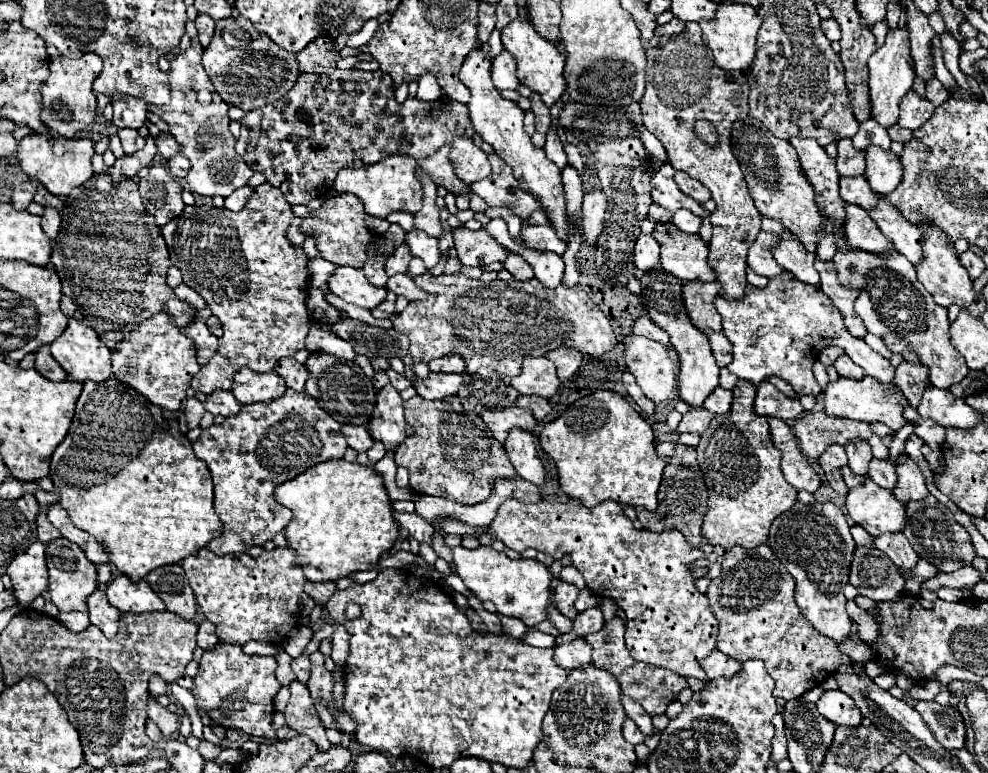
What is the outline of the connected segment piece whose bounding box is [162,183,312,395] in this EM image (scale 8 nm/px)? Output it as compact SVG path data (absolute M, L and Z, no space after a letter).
M264 183L254 189L242 211L232 213L228 209L216 209L214 205L192 205L174 217L174 221L162 227L162 237L168 245L170 261L182 271L182 279L190 285L210 307L212 315L222 323L222 337L218 339L218 351L214 357L200 367L200 373L192 379L192 389L196 393L210 395L212 391L228 391L234 375L246 365L252 371L266 373L272 371L278 359L292 357L296 351L304 349L306 335L310 331L310 315L306 309L308 293L308 257L302 249L296 249L286 239L286 229L294 213L286 203L280 189Z

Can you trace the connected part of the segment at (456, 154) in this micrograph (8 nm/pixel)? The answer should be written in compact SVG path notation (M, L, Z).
M454 137L454 145L450 149L450 161L454 161L454 173L458 173L460 181L476 183L490 175L490 163L482 149L478 149L472 139Z

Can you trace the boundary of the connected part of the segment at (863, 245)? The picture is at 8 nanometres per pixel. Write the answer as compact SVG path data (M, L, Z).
M846 205L846 221L844 221L844 231L848 245L860 251L868 251L874 255L886 255L894 251L892 241L882 235L878 225L868 217L866 211L862 211L858 205Z

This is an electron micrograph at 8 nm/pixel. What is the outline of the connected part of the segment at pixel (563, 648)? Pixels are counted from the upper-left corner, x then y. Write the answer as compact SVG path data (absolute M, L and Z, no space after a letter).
M578 637L570 643L560 643L554 647L554 661L564 667L566 671L572 671L580 665L590 665L590 643L584 637Z

